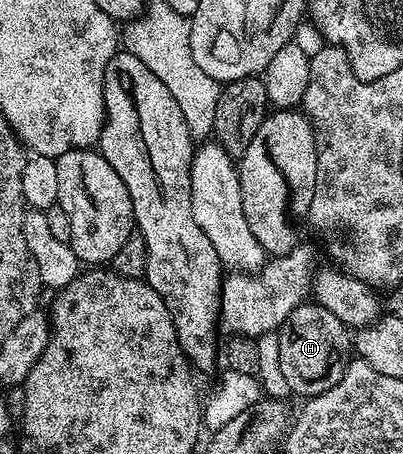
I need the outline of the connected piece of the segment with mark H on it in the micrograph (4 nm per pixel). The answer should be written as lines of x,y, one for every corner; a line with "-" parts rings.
307,300
290,313
288,320
277,331
279,338
280,369
291,395
302,394
303,399
328,392
344,376
352,361
352,334
347,326
328,308

